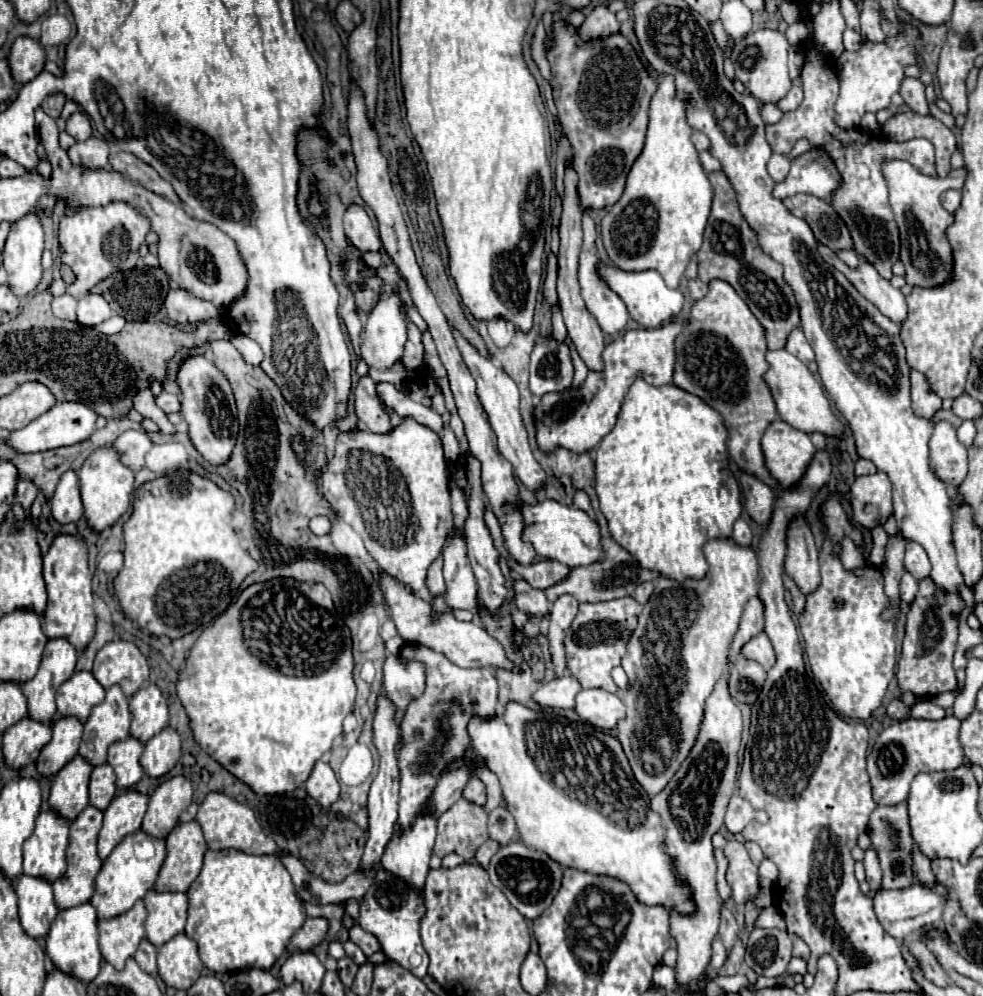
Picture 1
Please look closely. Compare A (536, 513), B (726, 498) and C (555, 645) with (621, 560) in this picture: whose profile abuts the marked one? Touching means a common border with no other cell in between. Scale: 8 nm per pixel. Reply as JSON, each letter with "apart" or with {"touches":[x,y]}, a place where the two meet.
{"A":{"touches":[593,561]},"B":{"touches":[631,555]},"C":{"touches":[566,594]}}

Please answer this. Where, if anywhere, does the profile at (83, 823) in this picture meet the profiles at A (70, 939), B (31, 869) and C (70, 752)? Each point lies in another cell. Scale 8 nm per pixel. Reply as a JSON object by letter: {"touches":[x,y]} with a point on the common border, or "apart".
{"A":{"touches":[74,906]},"B":{"touches":[65,855]},"C":"apart"}

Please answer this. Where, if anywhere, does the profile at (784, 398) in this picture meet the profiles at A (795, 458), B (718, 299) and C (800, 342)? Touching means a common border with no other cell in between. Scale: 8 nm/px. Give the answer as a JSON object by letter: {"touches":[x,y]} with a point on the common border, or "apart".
{"A":{"touches":[792,425]},"B":{"touches":[766,383]},"C":{"touches":[795,355]}}

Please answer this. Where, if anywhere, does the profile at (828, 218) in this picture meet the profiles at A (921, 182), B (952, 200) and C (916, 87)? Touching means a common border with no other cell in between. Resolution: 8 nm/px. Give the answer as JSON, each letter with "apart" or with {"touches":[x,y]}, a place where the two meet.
{"A":"apart","B":"apart","C":"apart"}

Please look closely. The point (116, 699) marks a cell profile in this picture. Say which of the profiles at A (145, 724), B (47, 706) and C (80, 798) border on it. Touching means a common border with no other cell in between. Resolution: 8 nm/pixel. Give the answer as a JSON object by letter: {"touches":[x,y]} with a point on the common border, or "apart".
{"A":{"touches":[130,718]},"B":"apart","C":{"touches":[85,761]}}

